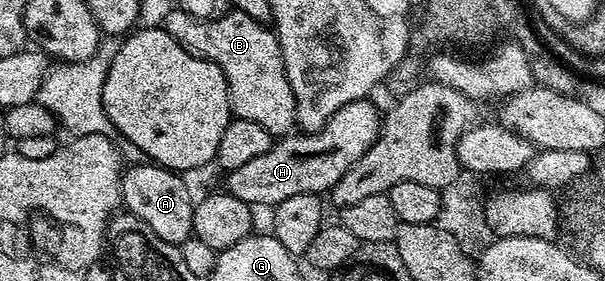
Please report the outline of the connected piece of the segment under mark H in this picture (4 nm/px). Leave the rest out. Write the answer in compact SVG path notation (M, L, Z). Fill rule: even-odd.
M370 100L351 101L337 111L321 129L293 131L272 144L266 155L250 159L241 169L227 174L227 192L247 205L274 207L290 195L327 194L352 164L361 159L381 133L382 113Z

